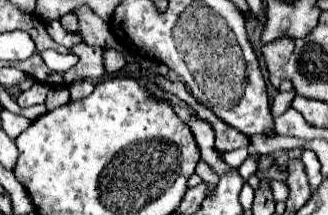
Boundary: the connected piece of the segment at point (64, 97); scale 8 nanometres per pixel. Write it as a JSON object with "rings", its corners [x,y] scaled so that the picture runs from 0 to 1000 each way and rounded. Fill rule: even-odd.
{"rings":[[[152,400],[146,419],[146,447],[140,447],[140,502],[146,512],[165,512],[189,484],[207,484],[213,474],[213,428],[207,428],[207,400],[195,409],[171,409],[171,400]]]}

